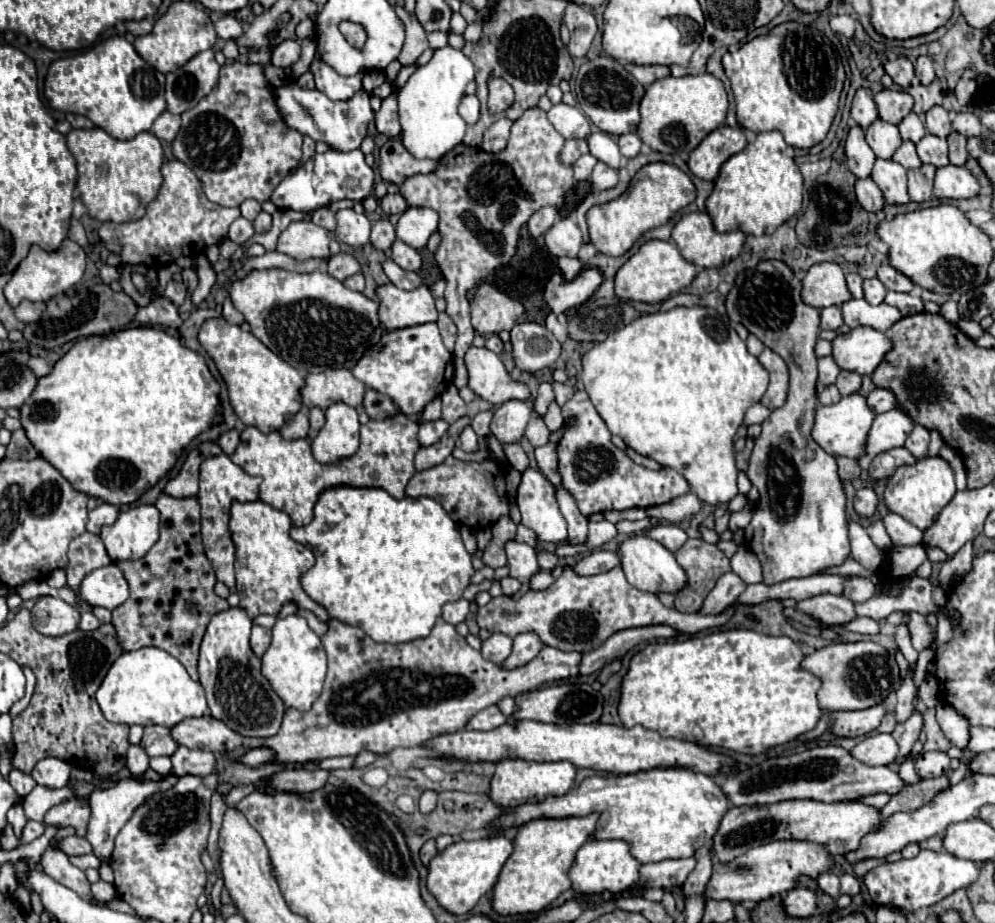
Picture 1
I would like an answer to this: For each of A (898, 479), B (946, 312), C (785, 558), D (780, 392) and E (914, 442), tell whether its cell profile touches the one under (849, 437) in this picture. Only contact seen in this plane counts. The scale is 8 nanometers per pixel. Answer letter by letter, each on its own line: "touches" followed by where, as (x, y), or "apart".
A: apart
B: apart
C: touches (815, 440)
D: apart
E: apart

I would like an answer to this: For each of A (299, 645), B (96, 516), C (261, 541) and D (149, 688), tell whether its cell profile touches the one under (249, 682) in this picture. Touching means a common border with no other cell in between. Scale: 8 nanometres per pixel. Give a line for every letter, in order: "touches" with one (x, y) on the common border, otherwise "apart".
A: touches (270, 684)
B: apart
C: touches (245, 612)
D: touches (204, 694)

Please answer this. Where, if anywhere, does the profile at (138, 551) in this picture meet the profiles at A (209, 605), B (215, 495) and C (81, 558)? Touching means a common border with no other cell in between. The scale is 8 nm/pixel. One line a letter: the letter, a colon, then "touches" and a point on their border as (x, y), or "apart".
A: touches (153, 544)
B: apart
C: touches (104, 547)

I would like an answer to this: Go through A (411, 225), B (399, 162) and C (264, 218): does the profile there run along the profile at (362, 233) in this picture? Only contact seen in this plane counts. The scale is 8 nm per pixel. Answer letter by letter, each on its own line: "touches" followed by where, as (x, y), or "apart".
A: apart
B: apart
C: apart

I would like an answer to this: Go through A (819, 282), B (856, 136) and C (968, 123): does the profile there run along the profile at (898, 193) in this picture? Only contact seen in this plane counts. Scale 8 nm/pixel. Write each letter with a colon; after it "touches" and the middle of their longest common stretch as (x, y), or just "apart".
A: apart
B: touches (872, 167)
C: apart

